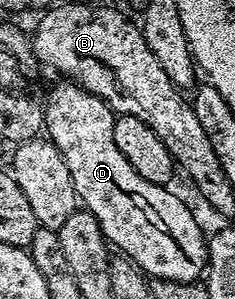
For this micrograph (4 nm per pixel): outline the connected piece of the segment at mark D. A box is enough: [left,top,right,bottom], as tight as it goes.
[43,80,209,281]

